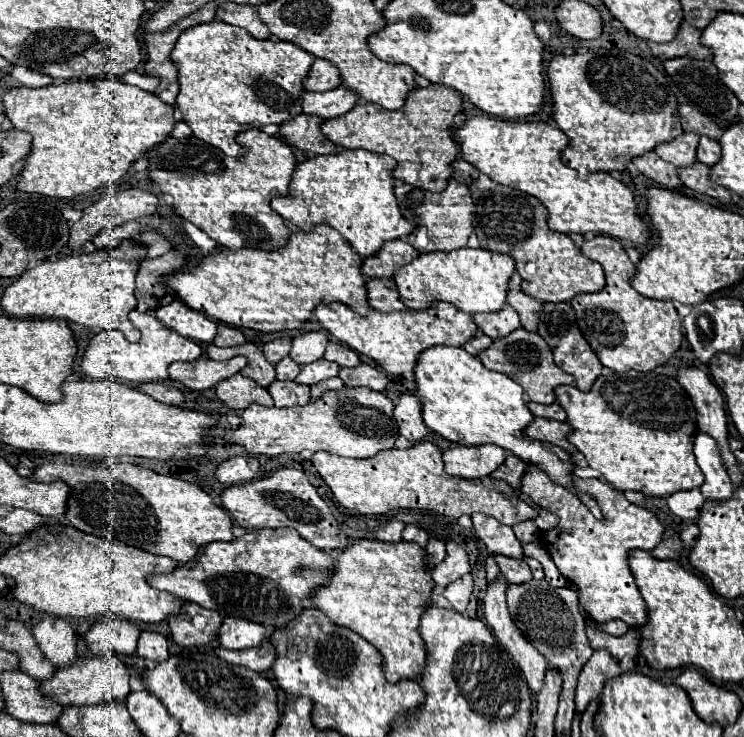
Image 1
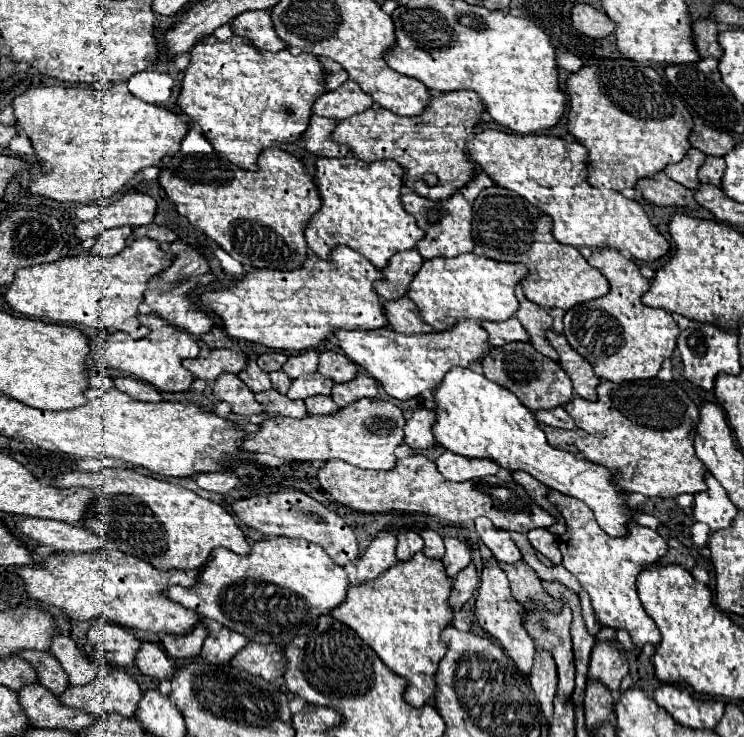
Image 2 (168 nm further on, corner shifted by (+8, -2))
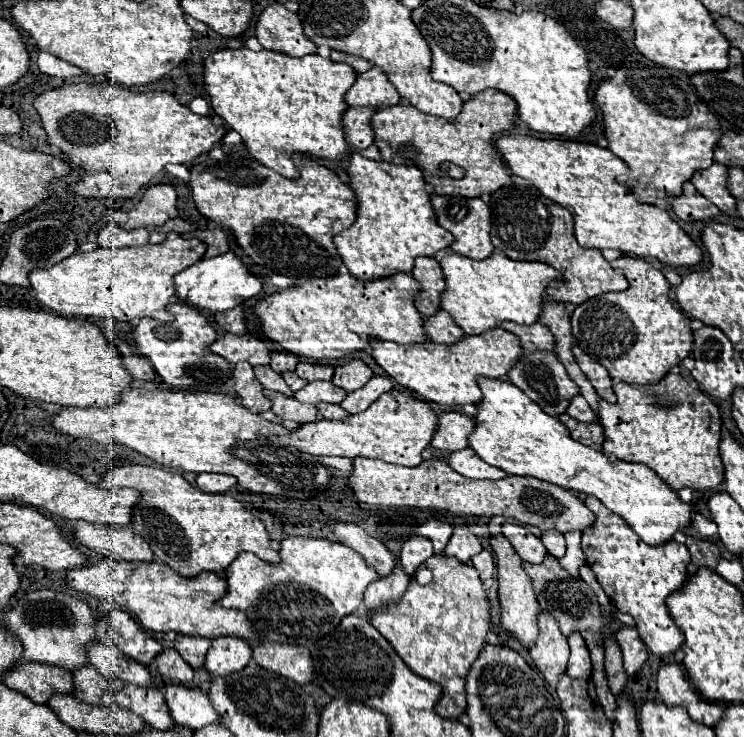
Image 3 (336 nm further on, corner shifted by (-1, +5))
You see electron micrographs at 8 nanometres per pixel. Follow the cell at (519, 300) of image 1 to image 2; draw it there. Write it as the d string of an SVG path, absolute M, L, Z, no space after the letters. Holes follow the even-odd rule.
M521 286L515 288L515 296L519 300L519 310L515 312L517 320L521 322L521 326L529 332L529 342L537 348L537 352L541 352L543 356L549 356L551 360L557 362L557 352L551 348L551 344L547 342L545 338L545 330L553 328L553 318L547 314L545 308L529 302L525 296L523 296L523 290Z

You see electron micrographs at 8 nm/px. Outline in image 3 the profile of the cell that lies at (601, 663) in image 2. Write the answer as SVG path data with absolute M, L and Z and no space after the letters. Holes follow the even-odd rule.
M624 627L616 633L616 641L618 645L622 647L622 653L624 653L624 667L626 667L626 673L628 675L634 675L642 663L648 659L648 651L644 653L644 643L638 635L638 629L636 627Z

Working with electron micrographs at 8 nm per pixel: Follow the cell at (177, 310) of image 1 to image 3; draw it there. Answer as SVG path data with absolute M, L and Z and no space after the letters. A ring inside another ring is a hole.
M222 253L210 259L202 259L188 267L186 271L176 275L176 295L194 307L200 307L202 311L214 313L214 311L228 311L236 305L240 305L246 299L256 297L262 291L262 283L258 277L254 277L246 265L232 253Z

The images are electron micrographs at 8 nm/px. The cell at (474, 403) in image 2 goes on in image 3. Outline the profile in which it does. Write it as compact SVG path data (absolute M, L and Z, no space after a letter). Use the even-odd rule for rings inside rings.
M480 381L480 389L484 401L478 405L470 447L490 465L500 467L508 475L530 475L562 489L598 497L610 511L628 521L634 533L648 545L668 543L676 531L692 523L694 503L684 503L650 467L608 457L574 441L566 425L546 415L526 393L508 381Z

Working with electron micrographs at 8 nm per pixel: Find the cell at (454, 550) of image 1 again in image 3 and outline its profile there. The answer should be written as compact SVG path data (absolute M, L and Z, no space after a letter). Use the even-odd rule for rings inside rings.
M456 529L454 535L450 537L448 545L446 545L444 555L456 557L456 559L460 559L460 561L466 563L466 561L470 561L476 553L480 553L480 549L482 549L482 545L480 545L480 539L478 539L476 535L468 533L468 531L464 531L464 529Z

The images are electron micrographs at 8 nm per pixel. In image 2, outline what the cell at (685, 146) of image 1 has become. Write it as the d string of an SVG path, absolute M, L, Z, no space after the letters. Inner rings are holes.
M689 148L689 152L685 154L685 158L683 158L681 162L667 164L663 172L665 172L671 180L683 184L685 188L695 190L695 184L699 184L697 170L699 170L699 166L703 164L703 160L705 160L703 152L699 152L697 148Z

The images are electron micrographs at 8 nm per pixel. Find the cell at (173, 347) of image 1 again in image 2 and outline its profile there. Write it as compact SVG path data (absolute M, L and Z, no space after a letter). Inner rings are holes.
M141 314L139 322L149 328L149 334L145 338L133 340L125 332L115 332L101 344L101 352L95 356L95 362L99 366L107 366L111 370L119 370L119 372L125 372L127 376L143 380L161 392L185 392L185 390L189 390L193 376L185 368L181 368L181 360L195 358L199 354L199 346L193 340L193 336L163 322L155 314Z

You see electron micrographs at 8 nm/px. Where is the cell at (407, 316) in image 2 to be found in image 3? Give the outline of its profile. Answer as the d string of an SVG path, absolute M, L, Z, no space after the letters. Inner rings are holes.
M440 309L434 317L426 319L424 329L426 329L426 335L430 337L430 341L444 343L444 345L454 345L466 337L464 331L454 323L454 319L444 309Z

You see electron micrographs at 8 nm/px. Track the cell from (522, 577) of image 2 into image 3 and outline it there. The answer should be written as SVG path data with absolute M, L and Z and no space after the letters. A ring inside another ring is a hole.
M548 555L544 559L544 563L540 565L532 565L532 563L524 563L524 571L532 577L532 583L534 583L534 591L536 591L536 597L538 597L538 603L544 611L548 611L558 623L560 623L560 631L564 637L570 635L570 631L578 631L584 641L586 641L586 647L592 655L592 665L594 665L594 671L592 671L592 681L596 685L596 695L602 703L602 709L604 713L612 719L614 717L614 711L616 711L616 697L612 695L610 687L608 687L608 681L606 681L606 673L604 673L604 617L602 617L602 609L600 609L600 603L594 595L594 591L580 579L580 577L572 577L568 575L556 557Z

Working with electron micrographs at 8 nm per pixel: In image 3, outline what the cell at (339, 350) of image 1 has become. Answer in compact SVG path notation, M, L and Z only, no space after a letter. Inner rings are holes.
M352 359L350 363L338 365L338 367L334 369L332 383L334 383L336 387L344 389L346 393L352 393L352 391L364 387L370 377L372 377L370 367L364 365L362 361L358 361L358 359Z

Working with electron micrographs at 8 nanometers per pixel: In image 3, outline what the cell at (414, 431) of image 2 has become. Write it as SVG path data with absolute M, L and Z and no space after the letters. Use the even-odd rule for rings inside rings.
M442 413L436 437L432 439L432 447L440 451L458 451L468 447L468 435L474 431L474 419L468 419L460 413Z

